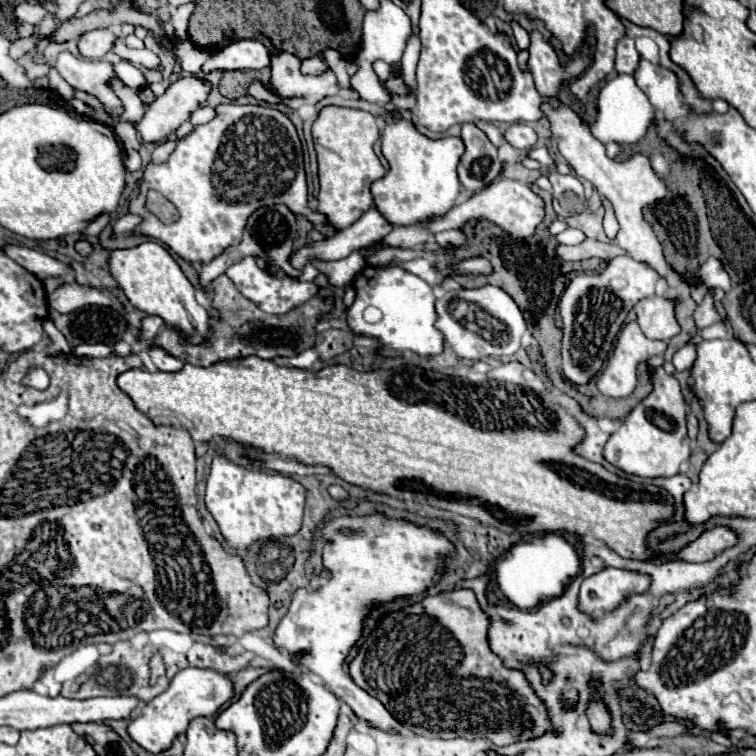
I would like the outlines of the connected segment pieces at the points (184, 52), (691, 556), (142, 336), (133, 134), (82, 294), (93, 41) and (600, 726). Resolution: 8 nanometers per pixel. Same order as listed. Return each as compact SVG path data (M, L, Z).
M186 42L186 48L174 48L174 54L182 60L184 72L188 72L192 76L200 74L200 68L208 58L208 52L202 52L200 48L194 48L194 44L190 44L190 42Z
M718 526L714 530L706 530L696 542L692 542L676 556L682 556L682 560L690 560L690 562L706 562L706 560L712 560L724 548L734 544L736 544L734 532L730 532L724 526Z
M146 316L142 320L142 330L138 334L138 342L152 342L156 338L158 330L162 328L162 324L164 324L162 318L158 318L158 316Z
M118 122L118 124L114 126L114 132L116 132L116 136L120 138L120 142L122 142L124 148L136 148L136 150L138 150L138 146L140 146L140 142L138 142L138 132L136 132L136 128L134 128L132 124L128 124L128 122Z
M68 282L62 288L54 290L50 294L50 306L60 312L60 314L70 314L76 308L82 308L86 304L96 304L96 306L112 306L112 302L96 288L86 288L80 286L78 282Z
M90 30L78 40L78 48L80 48L82 56L100 60L102 56L106 56L108 50L114 48L116 40L118 40L118 36L112 30Z
M592 702L588 708L588 720L596 732L606 732L610 728L610 714L602 702Z

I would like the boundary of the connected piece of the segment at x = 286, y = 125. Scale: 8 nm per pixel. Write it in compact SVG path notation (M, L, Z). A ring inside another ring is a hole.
M222 104L216 106L216 118L208 124L196 126L190 136L182 138L176 144L176 150L170 154L168 162L164 164L148 164L144 170L144 182L140 186L140 192L136 198L130 200L128 212L142 216L142 224L138 226L138 232L142 236L160 240L166 244L172 252L176 252L180 258L192 264L210 262L216 256L220 256L228 246L234 246L242 240L242 232L246 226L246 218L260 206L272 206L272 204L286 204L294 214L306 216L314 228L324 234L332 236L336 230L326 224L326 218L318 212L312 212L308 208L308 194L306 194L306 174L304 174L304 158L302 158L302 146L296 134L294 124L278 110L266 108L266 106L240 106L240 104ZM154 188L158 190L166 200L170 200L178 212L180 218L174 224L162 224L152 212L144 208L146 190Z

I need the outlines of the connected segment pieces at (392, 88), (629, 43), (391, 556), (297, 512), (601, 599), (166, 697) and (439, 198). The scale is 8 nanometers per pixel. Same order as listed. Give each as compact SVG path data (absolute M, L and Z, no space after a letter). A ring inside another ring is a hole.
M392 76L392 78L386 82L386 90L388 90L390 94L406 94L406 92L408 92L408 88L406 88L404 82L402 82L402 76Z
M624 36L616 46L616 72L634 74L638 62L640 62L640 54L634 48L634 40L630 36Z
M380 512L332 518L322 528L322 538L322 564L330 572L330 580L318 590L310 592L306 588L298 588L294 592L288 612L274 632L274 646L298 656L298 664L320 676L328 688L352 708L354 714L380 730L398 732L400 724L378 698L354 684L344 668L344 660L362 638L364 618L374 606L418 596L438 584L440 568L444 568L448 556L454 554L454 544L438 530L416 526L408 520L386 518ZM340 524L360 524L360 534L342 536Z
M214 454L210 474L206 478L204 502L212 518L216 520L228 546L236 550L248 550L258 540L276 540L294 536L302 528L306 488L284 474L250 470L246 466L230 462L222 454Z
M604 568L582 582L578 610L588 616L594 616L594 612L612 612L630 596L648 592L650 584L652 578L648 574L622 568Z
M186 668L174 676L168 690L150 700L142 714L128 722L128 736L140 744L146 752L160 754L168 750L180 734L186 732L190 720L198 716L214 716L222 704L226 704L234 696L234 682L230 674L222 674L218 670L202 670L202 668Z
M408 112L388 116L390 120L384 126L382 134L382 154L388 160L390 170L384 178L376 180L370 186L374 208L392 226L410 226L410 224L424 226L432 218L444 216L456 204L460 192L456 166L464 152L462 140L460 138L430 140L422 136L408 118Z

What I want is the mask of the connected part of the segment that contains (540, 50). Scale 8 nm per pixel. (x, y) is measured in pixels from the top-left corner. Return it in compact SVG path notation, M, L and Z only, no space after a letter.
M538 32L530 36L530 70L536 90L544 98L558 98L562 82L576 80L590 66L590 50L582 46L570 60L562 62L554 48L542 40Z

